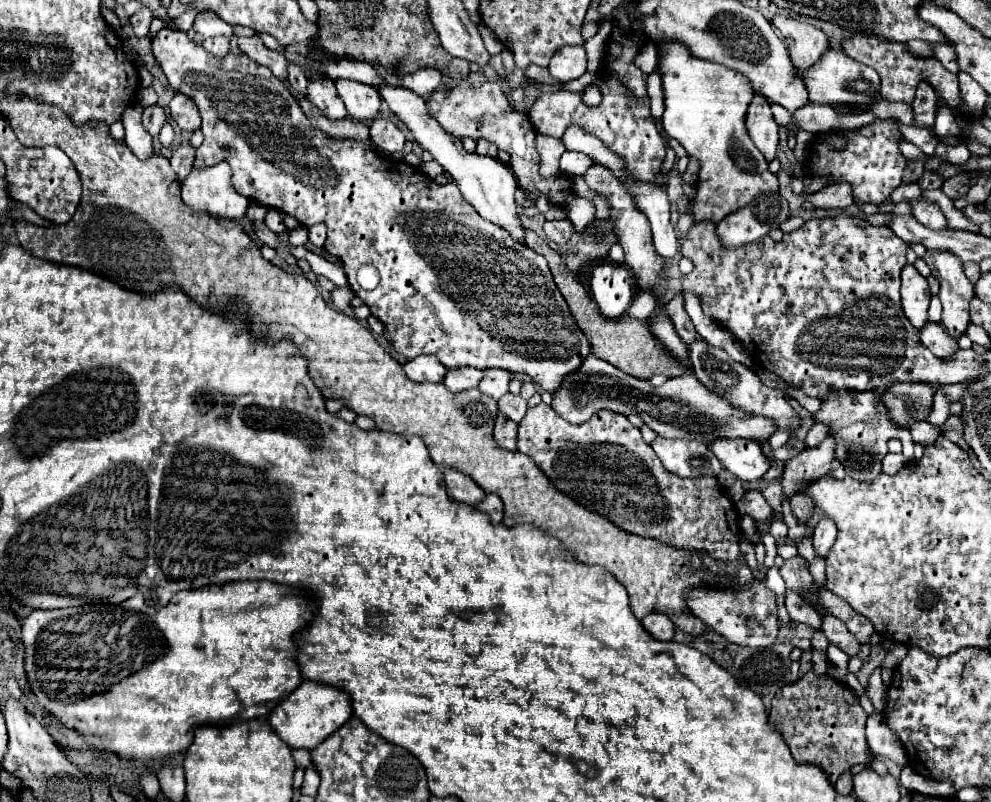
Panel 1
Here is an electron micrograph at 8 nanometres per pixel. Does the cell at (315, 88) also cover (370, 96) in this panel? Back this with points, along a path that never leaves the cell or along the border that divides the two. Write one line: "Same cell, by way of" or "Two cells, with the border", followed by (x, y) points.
Two cells, with the border (335, 81), (335, 86), (338, 95), (340, 96), (340, 99), (344, 102), (348, 117)

